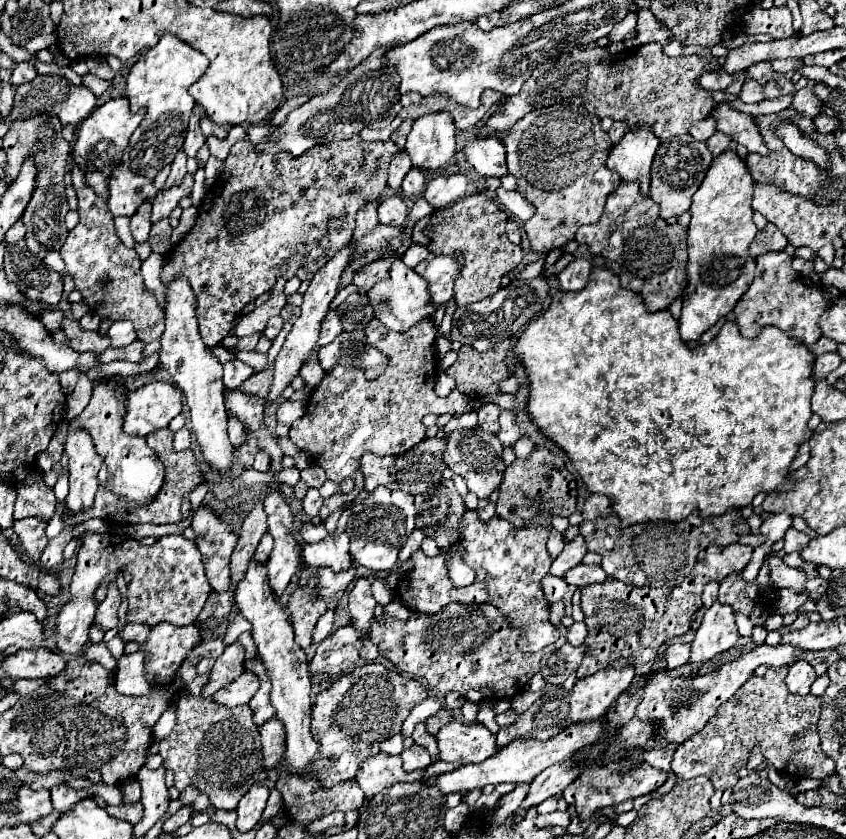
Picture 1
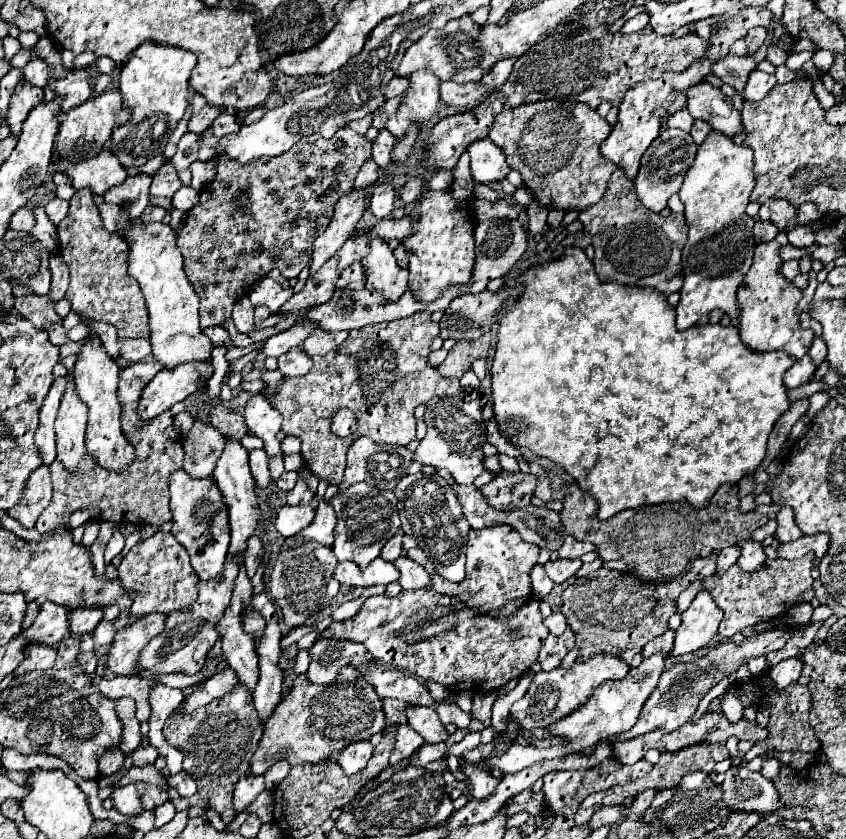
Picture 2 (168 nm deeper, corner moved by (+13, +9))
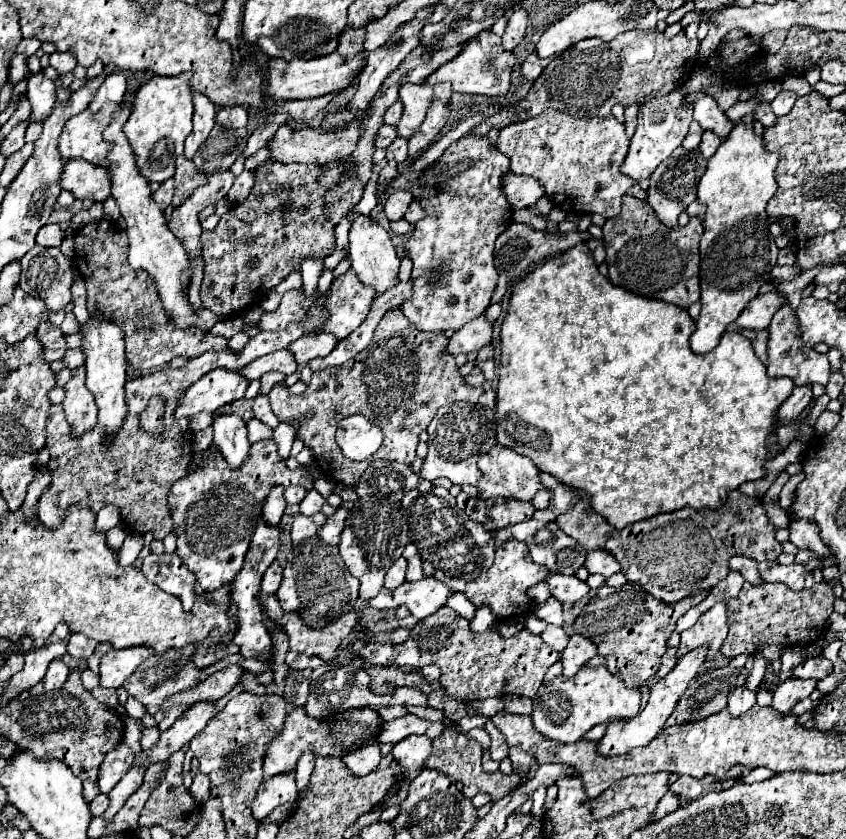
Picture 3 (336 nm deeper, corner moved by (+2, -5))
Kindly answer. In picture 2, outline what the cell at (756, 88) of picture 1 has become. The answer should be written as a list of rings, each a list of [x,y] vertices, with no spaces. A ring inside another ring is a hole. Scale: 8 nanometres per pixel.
[[[754,69],[750,75],[748,75],[748,81],[746,81],[746,87],[744,87],[744,99],[750,99],[750,101],[760,101],[772,87],[776,85],[776,77],[774,75],[768,75],[760,69]]]

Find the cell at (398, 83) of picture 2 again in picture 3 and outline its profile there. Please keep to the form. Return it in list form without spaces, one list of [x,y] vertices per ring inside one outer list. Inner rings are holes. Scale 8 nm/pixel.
[[[397,101],[397,103],[393,103],[393,105],[385,111],[383,123],[385,123],[385,125],[395,125],[395,123],[399,121],[399,115],[401,115],[401,113],[403,113],[403,103]]]

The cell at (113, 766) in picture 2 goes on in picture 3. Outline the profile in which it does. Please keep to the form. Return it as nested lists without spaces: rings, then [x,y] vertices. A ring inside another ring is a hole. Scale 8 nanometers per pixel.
[[[125,741],[119,747],[115,747],[115,751],[109,751],[109,755],[105,755],[101,769],[99,769],[99,789],[101,789],[101,793],[109,793],[121,781],[121,777],[129,771],[133,759],[135,759],[135,755],[125,745]]]

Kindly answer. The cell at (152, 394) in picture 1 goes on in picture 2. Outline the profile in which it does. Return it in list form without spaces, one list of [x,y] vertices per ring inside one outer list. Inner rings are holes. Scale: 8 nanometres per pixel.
[[[180,365],[172,371],[162,369],[154,375],[154,379],[142,389],[136,413],[142,421],[150,421],[158,417],[162,411],[170,409],[174,403],[186,399],[196,393],[196,381],[200,381],[200,373],[204,373],[204,381],[212,377],[212,365]]]

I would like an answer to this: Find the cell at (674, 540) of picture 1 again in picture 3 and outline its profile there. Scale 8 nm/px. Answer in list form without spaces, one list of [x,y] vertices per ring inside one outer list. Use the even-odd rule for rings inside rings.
[[[733,491],[731,495],[739,495],[739,499],[735,499],[733,503],[725,503],[721,509],[691,509],[691,507],[683,507],[683,509],[679,509],[679,511],[673,511],[673,513],[661,513],[661,515],[655,515],[655,517],[651,517],[651,519],[645,519],[645,521],[639,521],[639,523],[633,523],[633,525],[627,525],[627,527],[623,527],[623,529],[615,529],[615,527],[611,527],[601,515],[597,515],[593,509],[587,509],[587,499],[579,499],[575,505],[571,505],[565,513],[561,513],[557,519],[555,519],[555,523],[559,525],[559,529],[561,531],[565,531],[569,537],[573,537],[573,539],[577,539],[587,551],[591,551],[591,549],[607,549],[609,553],[613,553],[615,555],[615,559],[619,561],[619,565],[621,565],[621,571],[625,573],[625,577],[631,581],[631,583],[639,583],[643,589],[647,589],[647,591],[673,591],[675,589],[675,585],[671,585],[671,583],[679,583],[679,581],[687,581],[689,585],[685,585],[685,587],[695,587],[695,591],[707,591],[707,589],[713,589],[721,579],[725,579],[727,577],[727,563],[729,563],[729,559],[733,557],[733,555],[745,555],[745,557],[751,557],[751,559],[755,559],[755,561],[775,561],[779,555],[781,555],[781,543],[775,539],[775,527],[773,527],[773,523],[769,523],[769,519],[767,519],[767,515],[765,515],[765,509],[763,509],[763,505],[761,505],[761,499],[755,499],[755,497],[747,497],[747,495],[743,495],[743,493],[739,493],[739,491]]]

